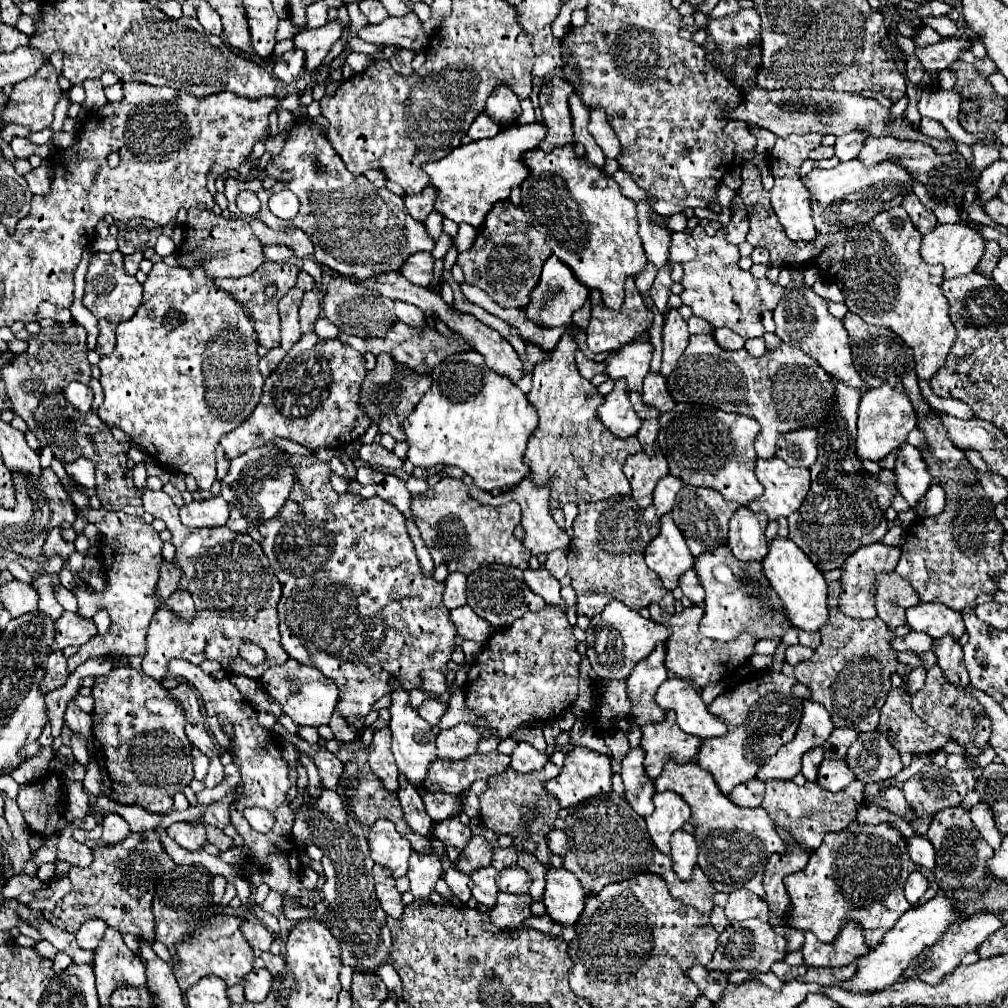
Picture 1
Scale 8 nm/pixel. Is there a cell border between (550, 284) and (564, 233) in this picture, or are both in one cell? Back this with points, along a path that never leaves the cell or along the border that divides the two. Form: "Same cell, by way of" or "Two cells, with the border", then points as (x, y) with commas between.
Two cells, with the border (553, 255), (558, 257), (559, 261), (563, 262), (563, 265), (568, 265), (571, 268), (571, 273), (574, 273), (580, 282)

